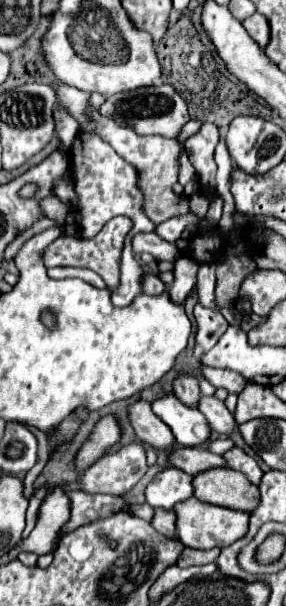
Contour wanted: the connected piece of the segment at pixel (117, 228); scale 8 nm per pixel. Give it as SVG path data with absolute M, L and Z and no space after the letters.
M116 216L92 240L76 238L72 234L60 234L42 252L42 262L44 262L46 268L52 268L52 266L80 266L80 268L90 268L90 270L98 272L104 278L108 290L116 290L116 286L120 284L120 256L122 256L122 248L124 248L124 238L126 238L126 234L130 230L132 230L132 220L126 218L126 216Z

